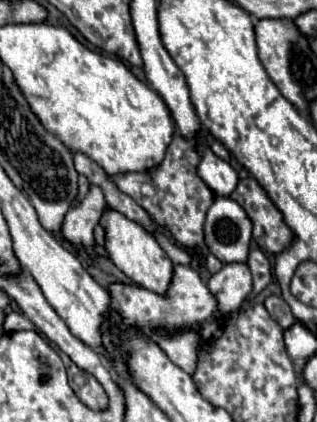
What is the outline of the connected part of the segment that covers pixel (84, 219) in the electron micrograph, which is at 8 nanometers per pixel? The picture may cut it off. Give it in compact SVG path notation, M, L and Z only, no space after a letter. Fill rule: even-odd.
M91 186L79 208L71 208L63 222L63 236L75 244L95 246L98 255L108 257L105 248L97 245L93 228L97 226L106 202L103 192L97 186Z

